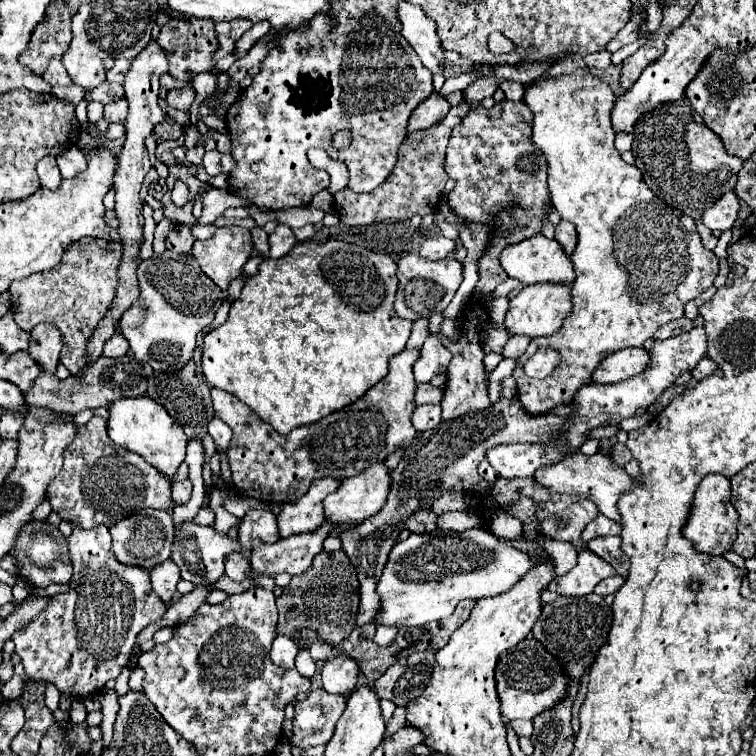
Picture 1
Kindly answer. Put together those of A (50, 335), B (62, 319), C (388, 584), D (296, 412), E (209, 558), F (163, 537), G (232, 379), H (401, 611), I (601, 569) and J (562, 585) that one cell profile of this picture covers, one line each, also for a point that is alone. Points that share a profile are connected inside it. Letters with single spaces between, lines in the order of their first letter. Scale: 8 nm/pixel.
A
B
C H
D G
E
F
I J

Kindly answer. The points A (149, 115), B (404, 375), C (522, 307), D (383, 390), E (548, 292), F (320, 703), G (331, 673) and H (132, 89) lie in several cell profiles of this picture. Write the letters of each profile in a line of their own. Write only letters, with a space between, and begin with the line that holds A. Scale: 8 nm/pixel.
A H
B D
C E
F
G

